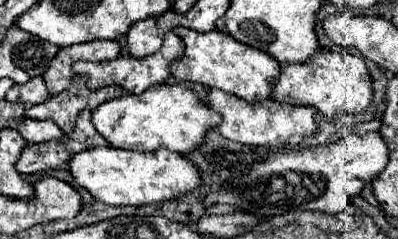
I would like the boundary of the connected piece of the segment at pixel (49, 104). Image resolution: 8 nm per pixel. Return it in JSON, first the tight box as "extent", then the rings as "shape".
{"extent":[25,76,123,134],"shape":[[[75,76],[65,94],[51,96],[37,106],[25,106],[25,116],[37,120],[53,120],[65,134],[71,134],[81,110],[85,108],[95,110],[95,106],[121,94],[123,94],[121,86],[105,86],[99,90],[89,90],[85,86],[85,80]]]}

